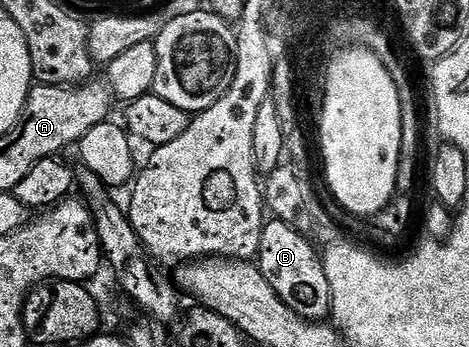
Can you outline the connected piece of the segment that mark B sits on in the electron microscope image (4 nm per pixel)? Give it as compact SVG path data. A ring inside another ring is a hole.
M272 217L262 229L258 266L262 277L270 281L270 289L294 309L304 319L324 321L332 314L332 298L330 297L330 281L326 281L326 269L321 252L316 251L309 236L303 231L294 230L289 223Z

